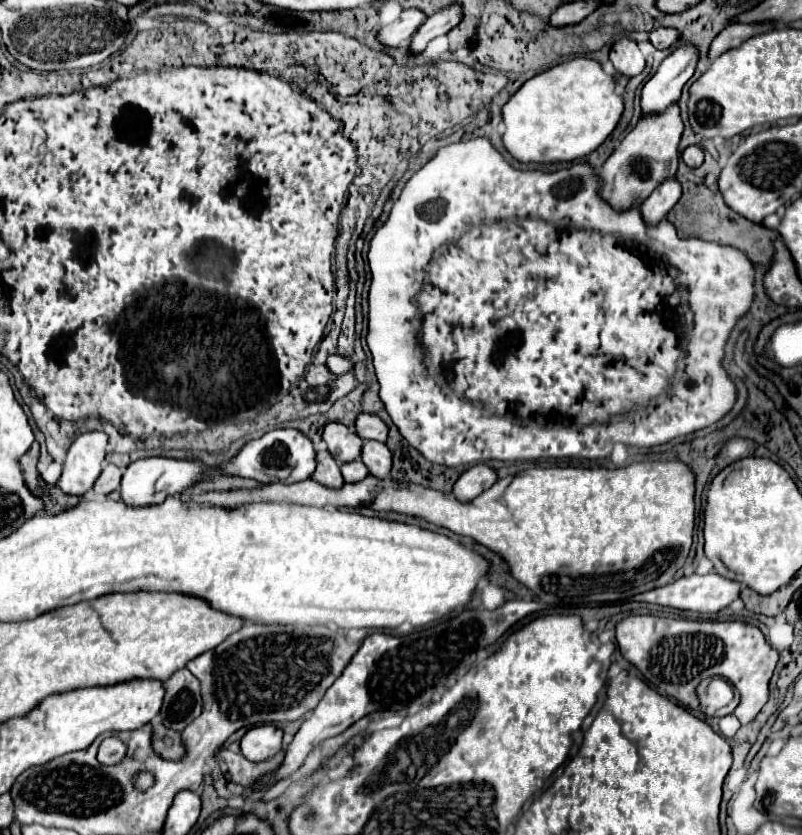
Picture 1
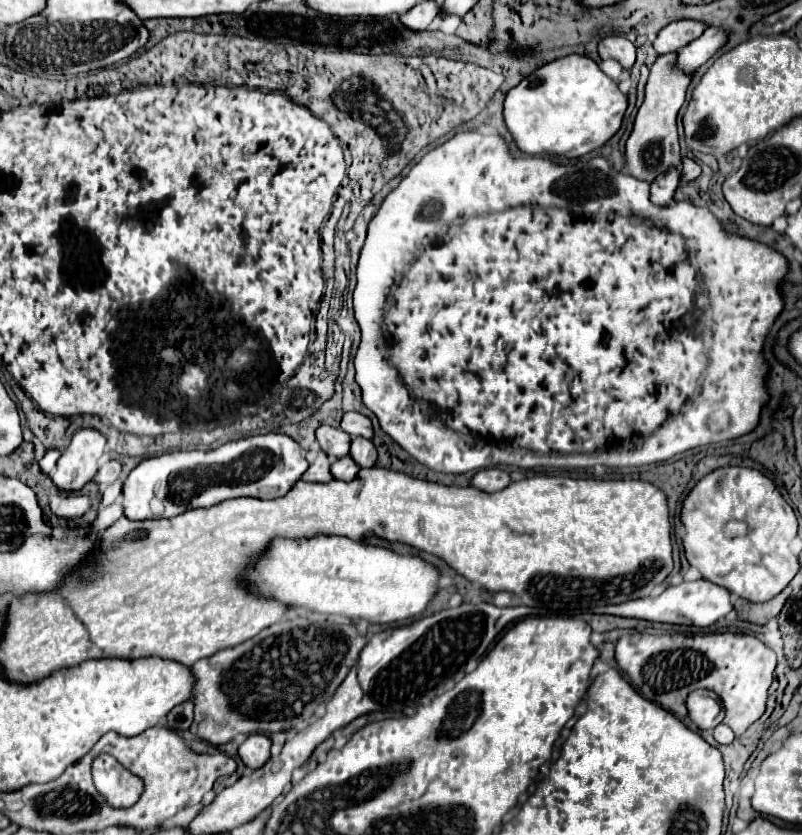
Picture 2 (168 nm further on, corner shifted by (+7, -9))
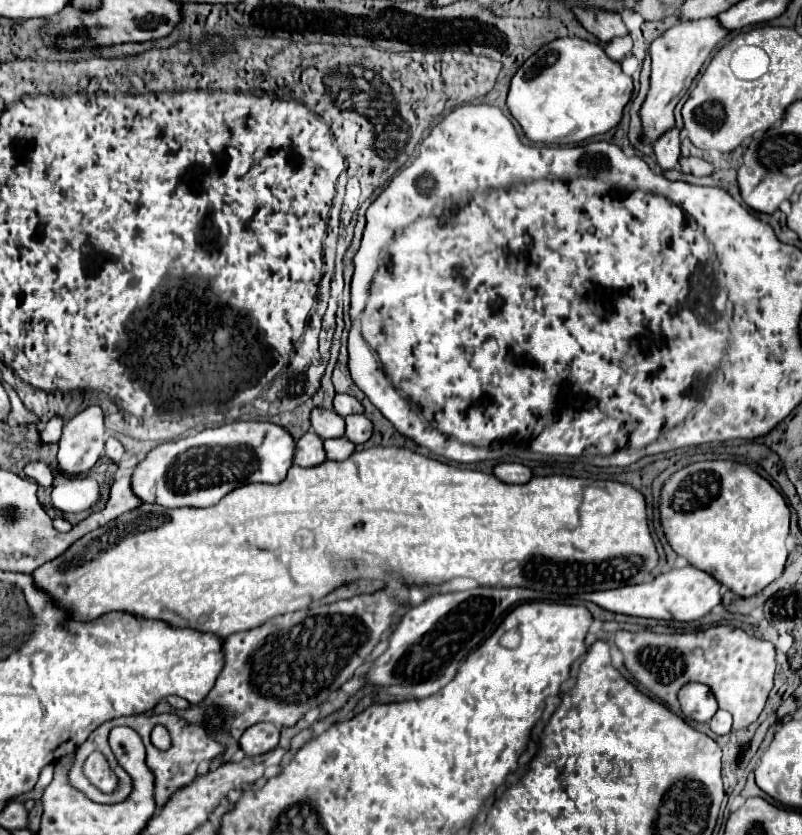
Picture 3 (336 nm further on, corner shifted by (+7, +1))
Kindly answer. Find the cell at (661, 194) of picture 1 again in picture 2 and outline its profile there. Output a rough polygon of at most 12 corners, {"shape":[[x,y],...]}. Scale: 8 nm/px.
{"shape":[[679,168],[657,176],[651,202],[671,204],[679,184]]}

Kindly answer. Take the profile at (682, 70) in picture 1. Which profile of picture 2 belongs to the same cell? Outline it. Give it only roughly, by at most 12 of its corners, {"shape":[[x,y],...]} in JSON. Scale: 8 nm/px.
{"shape":[[709,26],[679,50],[679,68],[695,72],[719,48],[729,32]]}

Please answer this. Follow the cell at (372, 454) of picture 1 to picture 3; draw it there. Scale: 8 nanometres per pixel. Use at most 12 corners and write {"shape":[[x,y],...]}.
{"shape":[[363,414],[345,418],[347,440],[365,444],[371,438],[371,422]]}

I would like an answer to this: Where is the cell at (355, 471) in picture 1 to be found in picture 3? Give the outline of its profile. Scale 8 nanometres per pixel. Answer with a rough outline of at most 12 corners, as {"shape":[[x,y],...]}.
{"shape":[[343,438],[325,440],[327,460],[343,462],[355,444]]}

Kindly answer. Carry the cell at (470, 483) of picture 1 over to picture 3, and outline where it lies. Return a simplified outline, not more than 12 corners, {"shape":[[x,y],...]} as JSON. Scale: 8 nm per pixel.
{"shape":[[503,462],[493,474],[507,484],[523,484],[531,468],[517,462]]}

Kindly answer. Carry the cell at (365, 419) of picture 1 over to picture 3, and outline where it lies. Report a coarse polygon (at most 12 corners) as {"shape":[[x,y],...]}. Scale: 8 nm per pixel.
{"shape":[[347,394],[333,400],[335,412],[343,418],[363,414],[361,402]]}

